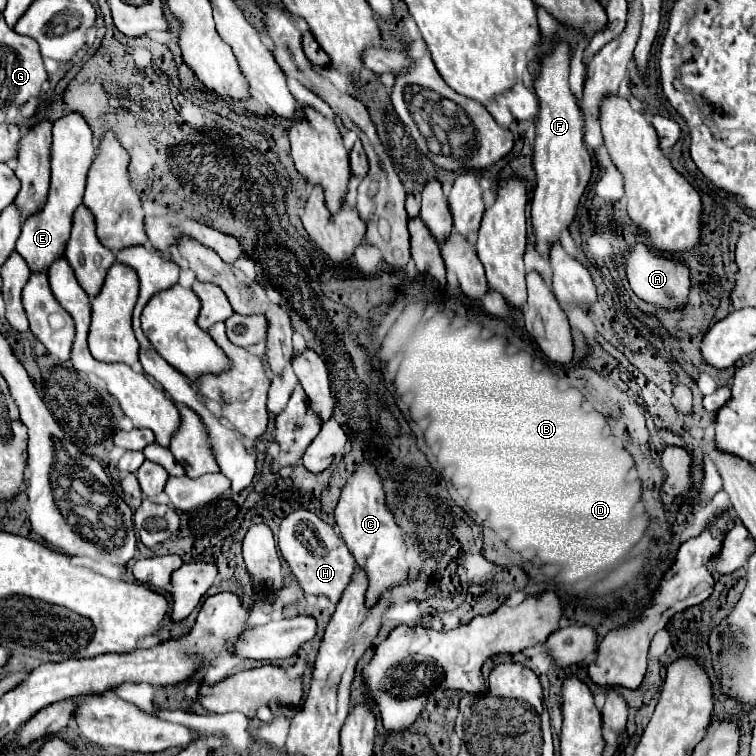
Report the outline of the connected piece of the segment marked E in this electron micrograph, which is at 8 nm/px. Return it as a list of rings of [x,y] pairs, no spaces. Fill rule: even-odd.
[[[68,114],[60,120],[56,120],[52,128],[52,180],[50,180],[50,192],[46,206],[40,214],[30,216],[22,224],[22,234],[16,242],[16,252],[26,260],[30,272],[46,272],[56,258],[62,258],[64,246],[70,238],[72,228],[72,216],[74,210],[82,204],[84,186],[86,186],[86,174],[90,168],[90,162],[94,158],[94,138],[92,130],[86,124],[86,120],[80,114]]]

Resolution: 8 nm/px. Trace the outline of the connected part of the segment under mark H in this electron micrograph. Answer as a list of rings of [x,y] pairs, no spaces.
[[[296,510],[288,514],[278,530],[278,548],[286,564],[290,566],[296,582],[302,586],[308,596],[326,596],[330,602],[338,604],[342,592],[346,590],[352,574],[356,570],[356,562],[344,540],[328,526],[322,518],[318,518],[310,510]]]

